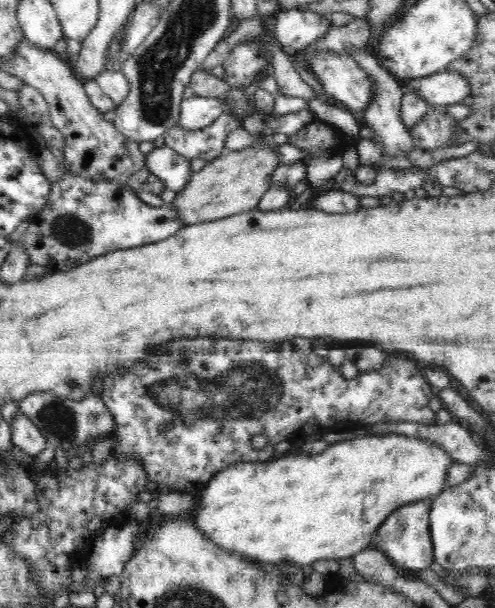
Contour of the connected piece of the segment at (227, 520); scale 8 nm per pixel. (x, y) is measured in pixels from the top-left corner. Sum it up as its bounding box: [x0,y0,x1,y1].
[188,434,454,567]

